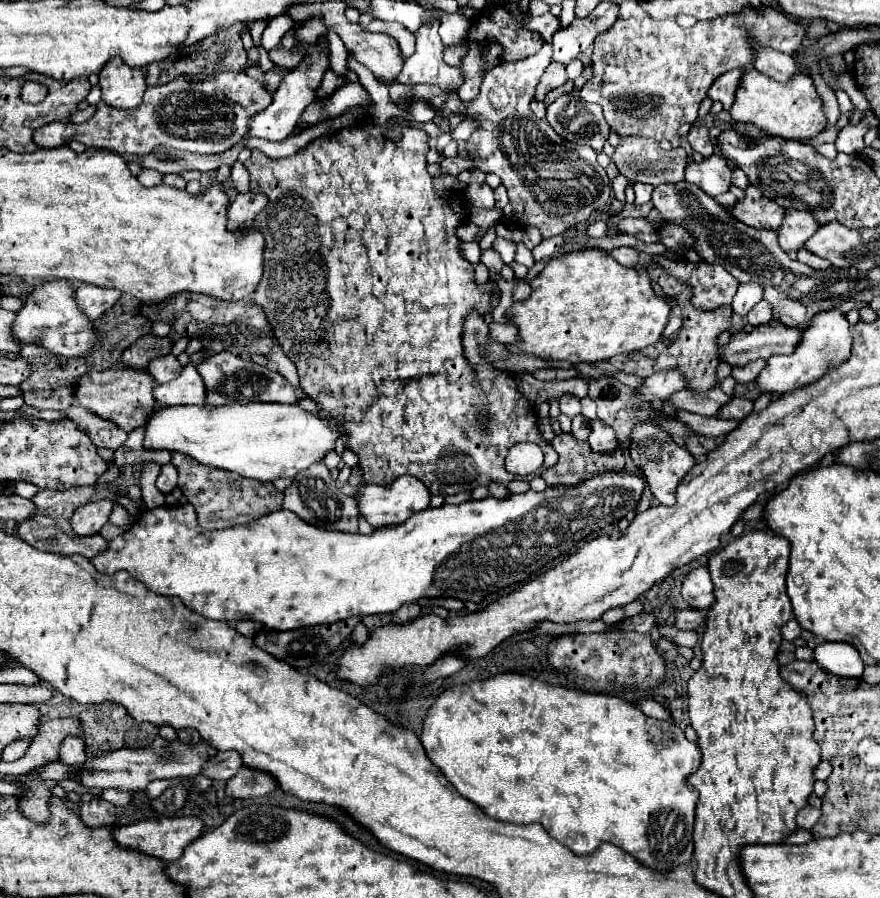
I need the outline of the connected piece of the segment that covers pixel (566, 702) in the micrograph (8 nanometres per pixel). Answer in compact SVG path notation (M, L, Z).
M499 673L495 677L473 681L465 685L455 685L439 693L439 697L429 707L425 719L423 719L423 731L421 731L421 743L427 751L427 757L441 769L441 773L451 781L451 785L469 801L479 805L487 815L497 817L499 821L507 823L541 823L551 837L567 845L577 855L589 855L593 853L601 843L611 841L623 851L637 857L637 861L645 863L651 869L673 869L681 863L689 863L693 859L693 817L695 817L695 803L697 803L697 789L687 787L689 775L699 769L701 765L701 751L695 743L687 741L683 731L675 725L675 721L663 721L663 719L651 719L645 717L641 709L637 709L633 703L615 697L615 695L603 695L603 693L589 693L579 689L569 689L563 685L545 683L539 679L533 679L531 675L523 673Z

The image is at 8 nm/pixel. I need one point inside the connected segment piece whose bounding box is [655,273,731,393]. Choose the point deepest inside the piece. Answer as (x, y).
(693, 352)

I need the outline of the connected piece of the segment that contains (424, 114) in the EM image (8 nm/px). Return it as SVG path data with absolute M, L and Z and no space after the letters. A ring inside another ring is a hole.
M415 101L413 103L413 107L409 109L409 113L413 115L413 119L415 121L419 121L419 123L427 123L427 121L433 121L435 119L435 109L431 109L431 107L427 107L427 103L419 103L419 101Z

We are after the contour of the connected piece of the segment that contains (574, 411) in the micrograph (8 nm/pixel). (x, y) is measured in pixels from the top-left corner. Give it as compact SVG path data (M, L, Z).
M571 395L563 397L563 399L559 401L559 405L561 405L561 413L567 415L567 417L571 417L571 419L581 413L581 403L579 403L579 399L571 399Z

